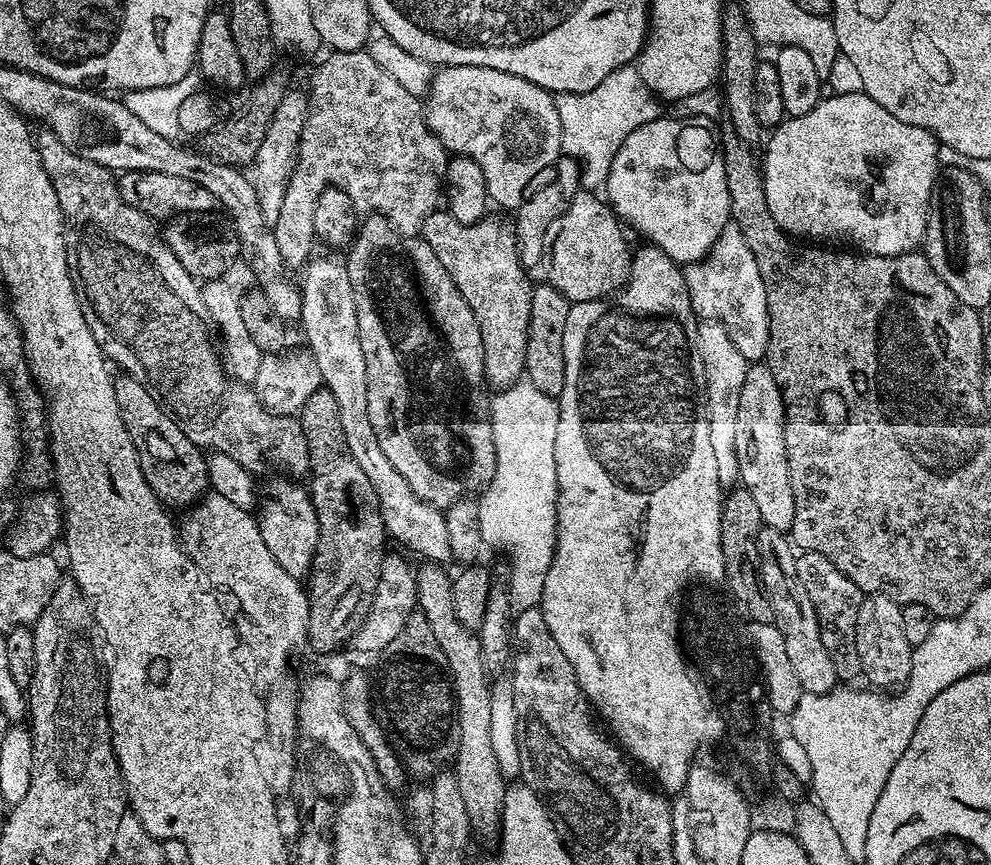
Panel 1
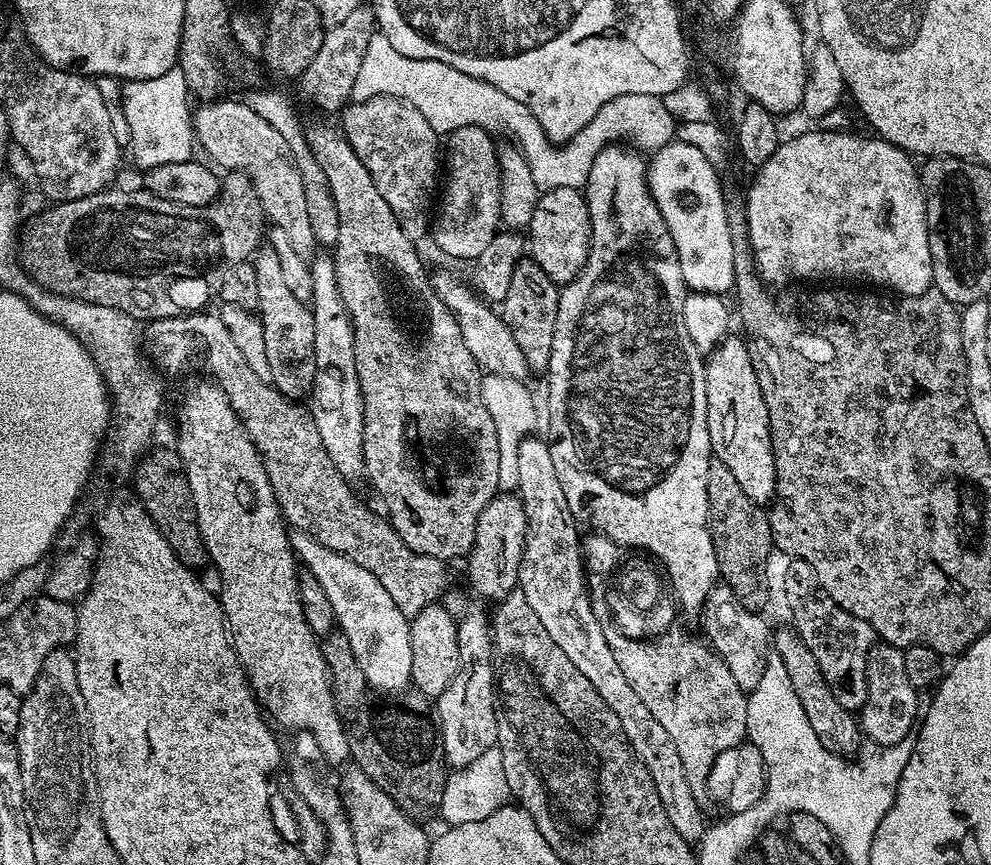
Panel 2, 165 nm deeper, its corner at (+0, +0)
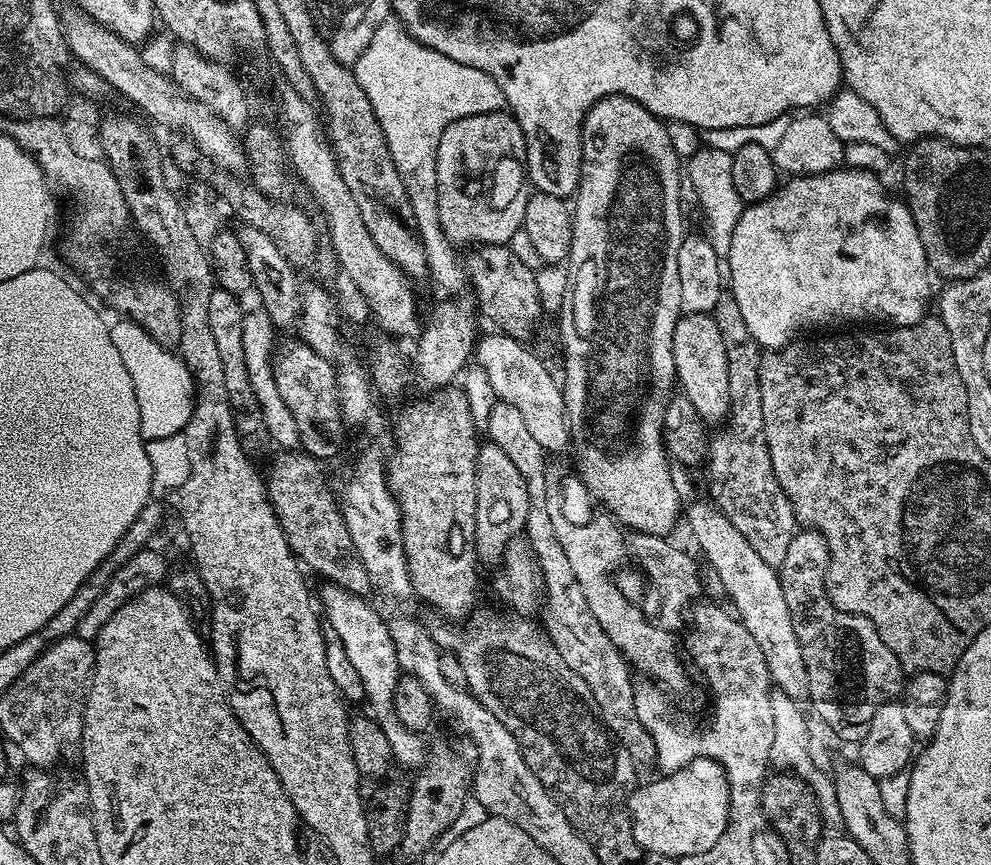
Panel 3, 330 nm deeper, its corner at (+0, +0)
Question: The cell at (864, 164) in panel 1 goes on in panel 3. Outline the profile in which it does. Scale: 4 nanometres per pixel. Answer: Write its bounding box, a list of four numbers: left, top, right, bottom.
[726,166,932,349]

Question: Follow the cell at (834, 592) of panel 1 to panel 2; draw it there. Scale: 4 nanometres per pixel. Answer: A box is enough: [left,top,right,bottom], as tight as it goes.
[784,559,877,713]

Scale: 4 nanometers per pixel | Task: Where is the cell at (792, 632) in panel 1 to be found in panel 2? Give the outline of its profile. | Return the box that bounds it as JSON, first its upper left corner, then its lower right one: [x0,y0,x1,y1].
[774,631,862,758]

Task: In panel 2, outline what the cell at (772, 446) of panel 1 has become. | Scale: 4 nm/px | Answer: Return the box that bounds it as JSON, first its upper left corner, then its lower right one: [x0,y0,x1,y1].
[704,334,776,506]

